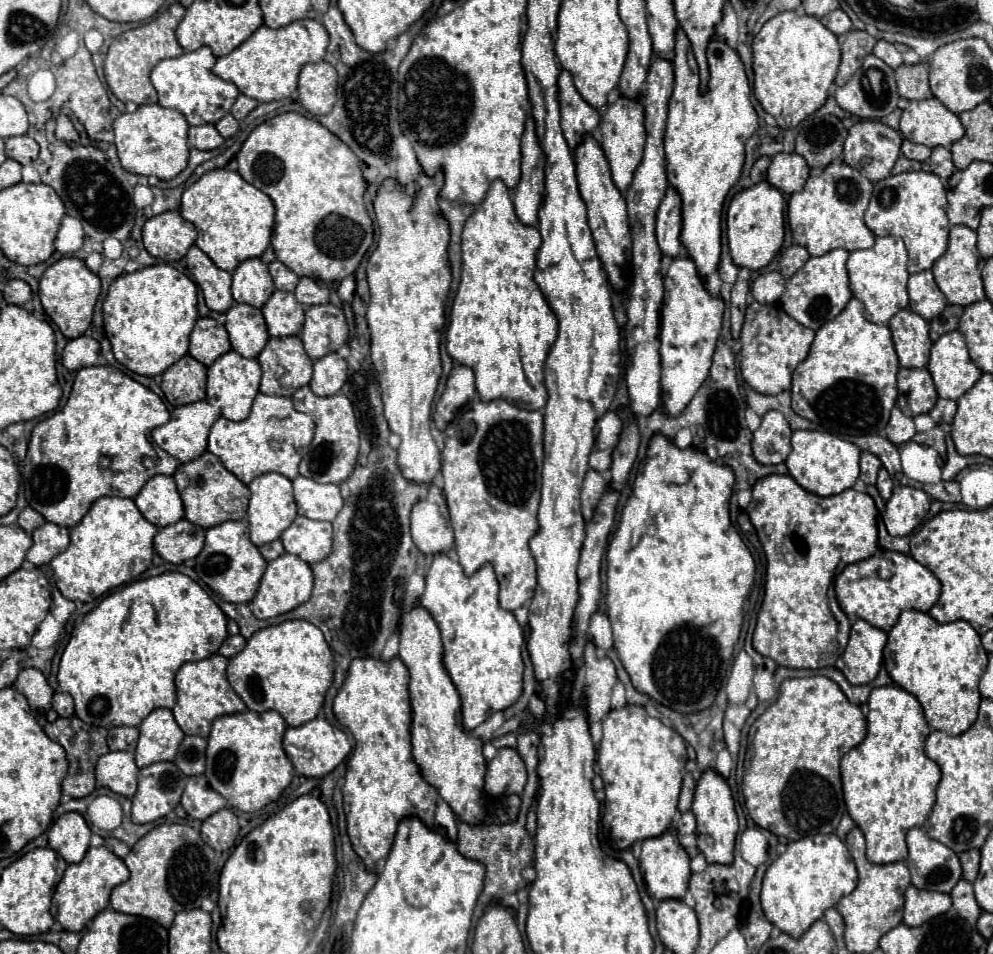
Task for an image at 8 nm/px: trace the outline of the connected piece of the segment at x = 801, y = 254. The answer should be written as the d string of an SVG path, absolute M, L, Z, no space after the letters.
M791 245L789 249L785 249L781 253L781 259L779 259L779 271L783 273L785 279L789 279L799 267L805 265L805 261L809 259L809 253L805 247L801 245Z

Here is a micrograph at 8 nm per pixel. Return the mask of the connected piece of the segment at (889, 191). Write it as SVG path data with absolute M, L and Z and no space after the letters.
M907 171L875 183L869 209L865 211L865 225L877 237L901 237L909 251L909 273L919 273L931 269L933 263L947 251L949 219L945 207L945 187L935 173Z

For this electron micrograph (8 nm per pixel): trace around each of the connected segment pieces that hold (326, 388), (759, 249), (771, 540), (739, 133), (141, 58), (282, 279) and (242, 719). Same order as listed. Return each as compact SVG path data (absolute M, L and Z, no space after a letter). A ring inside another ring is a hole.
M327 353L313 363L311 391L319 397L329 397L341 391L347 379L347 363L337 353Z
M761 181L749 189L737 193L727 209L727 239L733 263L747 267L749 271L763 269L779 253L785 233L785 201L779 189Z
M767 475L753 485L753 497L746 510L767 557L765 597L752 638L755 651L791 669L816 670L831 665L833 655L843 653L851 625L829 585L843 567L867 559L879 549L877 507L873 499L855 489L819 497L807 493L791 475ZM785 553L795 557L793 565L785 561Z
M677 29L677 41L675 41L675 89L669 101L669 119L667 119L667 131L665 131L665 153L667 153L667 181L669 187L673 187L681 197L681 243L689 255L689 259L695 263L697 273L703 281L709 279L713 271L719 269L719 255L721 255L721 211L725 197L729 189L737 183L743 161L745 161L745 141L755 133L757 129L757 113L749 101L751 89L749 81L743 69L743 63L735 49L731 49L727 43L721 43L717 39L711 39L707 47L707 59L709 59L709 91L705 95L699 93L699 73L697 63L691 51L691 43L685 37L683 29Z
M173 3L167 11L157 15L153 21L149 21L137 29L125 31L111 41L107 57L105 57L105 79L107 79L111 93L119 101L123 101L123 103L133 101L137 105L157 103L157 91L149 81L149 73L161 59L177 57L183 53L181 45L175 39L175 29L181 23L185 13L186 9L183 5Z
M273 261L269 263L269 273L273 277L273 283L275 283L275 289L281 289L281 291L295 291L295 285L299 281L299 277L287 269L281 261Z
M243 711L213 721L207 745L209 785L239 811L259 811L275 801L293 779L293 765L283 751L285 719L277 711Z

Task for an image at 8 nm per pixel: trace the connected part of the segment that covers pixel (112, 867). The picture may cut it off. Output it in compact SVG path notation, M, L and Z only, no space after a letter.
M91 847L85 853L83 861L67 865L65 875L59 881L53 895L53 903L57 907L55 919L67 931L83 931L85 925L109 905L109 895L113 887L125 883L127 879L129 879L129 869L123 863L123 859L115 857L115 853L111 853L107 847Z

